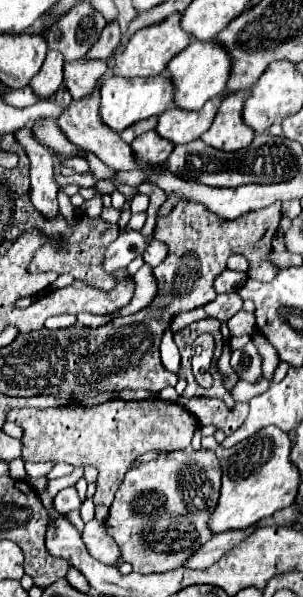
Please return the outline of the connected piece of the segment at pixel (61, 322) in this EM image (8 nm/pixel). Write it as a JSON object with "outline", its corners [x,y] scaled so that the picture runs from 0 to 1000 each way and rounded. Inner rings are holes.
{"outline":[[[178,529],[178,533],[158,533],[145,546],[158,553],[191,553],[191,549],[224,549],[244,539],[251,539],[251,529]]]}

